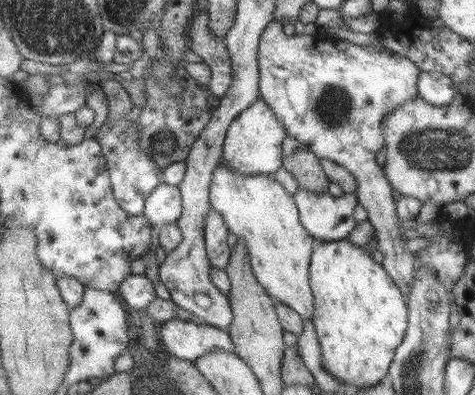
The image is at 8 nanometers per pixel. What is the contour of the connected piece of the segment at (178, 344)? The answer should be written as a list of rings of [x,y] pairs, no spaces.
[[[174,318],[160,324],[158,340],[164,353],[181,359],[197,361],[206,353],[222,348],[236,353],[231,333],[197,320],[186,321]]]

